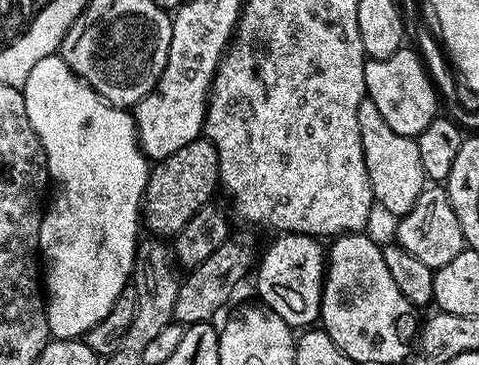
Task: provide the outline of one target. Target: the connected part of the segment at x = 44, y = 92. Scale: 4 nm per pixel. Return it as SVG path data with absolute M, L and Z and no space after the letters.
M56 54L54 56L46 56L41 58L41 62L37 62L37 66L33 66L33 70L29 70L29 78L25 78L23 87L21 89L23 97L25 98L25 114L29 114L29 126L33 126L33 130L37 134L37 138L41 142L41 146L45 150L45 158L47 159L47 175L50 183L53 185L53 192L55 188L55 197L50 197L49 203L46 205L43 221L41 222L41 230L39 231L39 252L41 253L41 264L45 269L45 303L47 305L47 330L48 333L56 340L78 340L86 337L89 330L93 330L93 326L97 326L97 322L101 322L101 318L105 318L105 314L109 314L109 310L113 310L113 302L117 302L117 298L122 294L124 288L128 287L129 281L133 276L133 269L135 266L135 250L139 247L141 239L141 209L143 206L143 195L147 189L147 177L149 175L149 161L143 154L143 149L139 146L139 135L135 132L135 118L134 115L126 108L118 108L116 104L110 104L105 98L101 98L101 94L97 94L92 90L88 84L73 69L63 61L63 57Z

